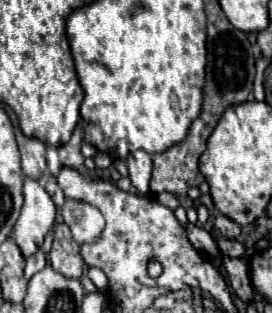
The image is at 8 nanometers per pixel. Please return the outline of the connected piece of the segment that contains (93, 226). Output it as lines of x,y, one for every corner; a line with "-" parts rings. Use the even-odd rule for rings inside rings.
68,199
62,205
62,217
78,243
96,241
104,229
104,217
100,215
100,211
80,201

